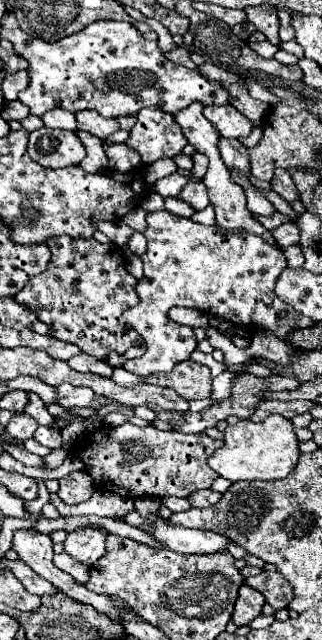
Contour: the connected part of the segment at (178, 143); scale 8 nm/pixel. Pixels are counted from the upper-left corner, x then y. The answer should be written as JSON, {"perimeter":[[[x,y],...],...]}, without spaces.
{"perimeter":[[[145,107],[139,111],[137,123],[125,143],[131,149],[139,151],[145,165],[161,157],[173,157],[187,145],[185,135],[181,133],[181,127],[173,119],[173,115],[163,113],[155,107]]]}

